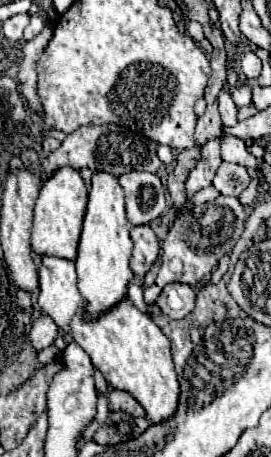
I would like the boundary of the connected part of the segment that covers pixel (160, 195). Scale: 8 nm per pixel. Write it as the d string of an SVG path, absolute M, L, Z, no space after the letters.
M132 170L128 174L122 174L118 180L120 186L124 188L126 214L130 224L142 226L160 218L166 204L164 204L164 188L156 174Z

